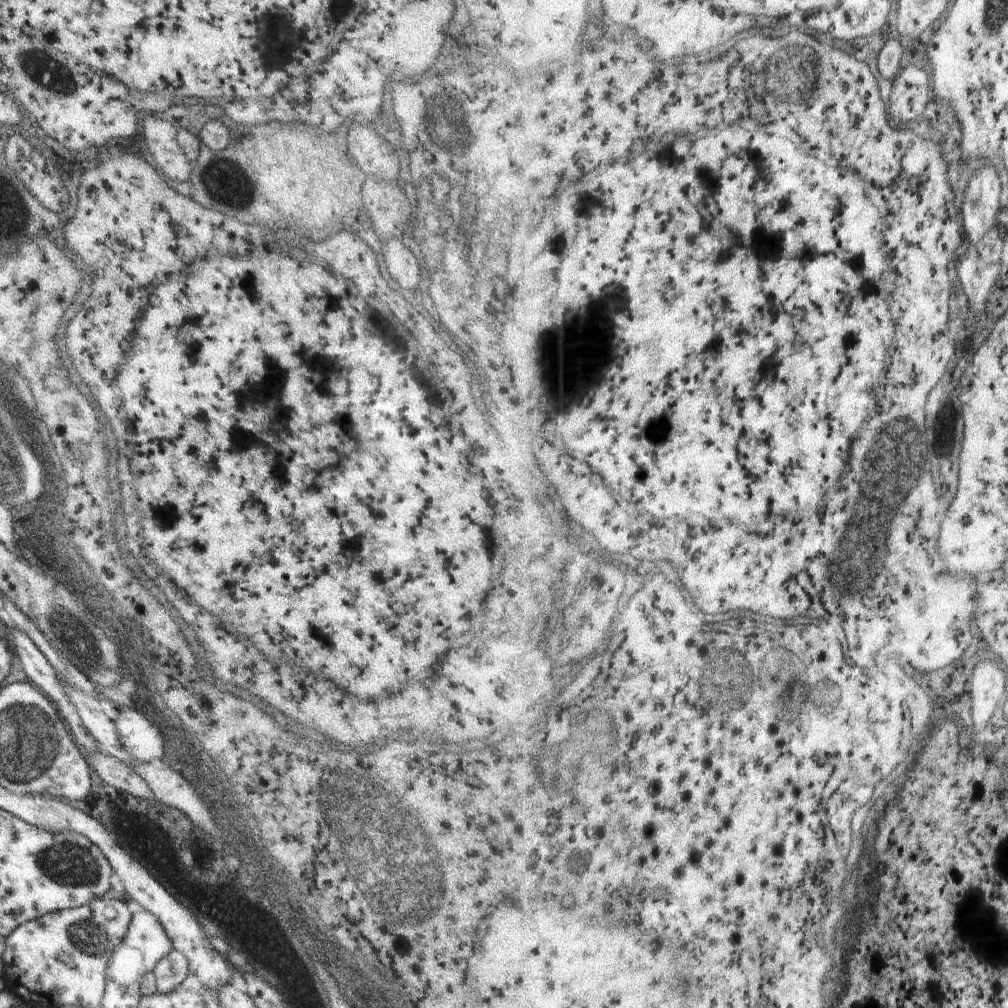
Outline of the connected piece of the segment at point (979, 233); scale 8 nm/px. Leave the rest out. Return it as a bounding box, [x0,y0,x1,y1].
[962,166,1002,244]

